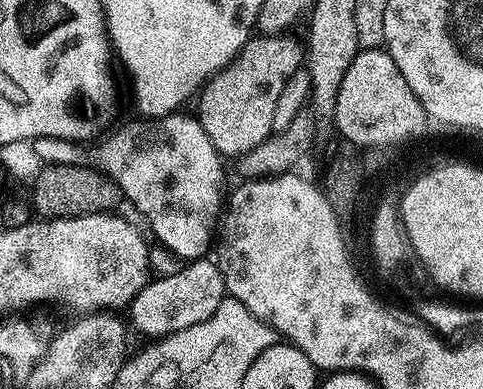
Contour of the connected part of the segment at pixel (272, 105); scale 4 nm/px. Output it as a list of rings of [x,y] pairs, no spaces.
[[[252,36],[233,62],[202,87],[196,98],[196,103],[198,102],[196,117],[223,159],[241,159],[242,155],[252,152],[252,148],[256,148],[275,133],[276,100],[280,100],[284,84],[288,84],[292,72],[296,72],[303,62],[304,46],[301,41],[296,42],[290,39],[290,36]]]

